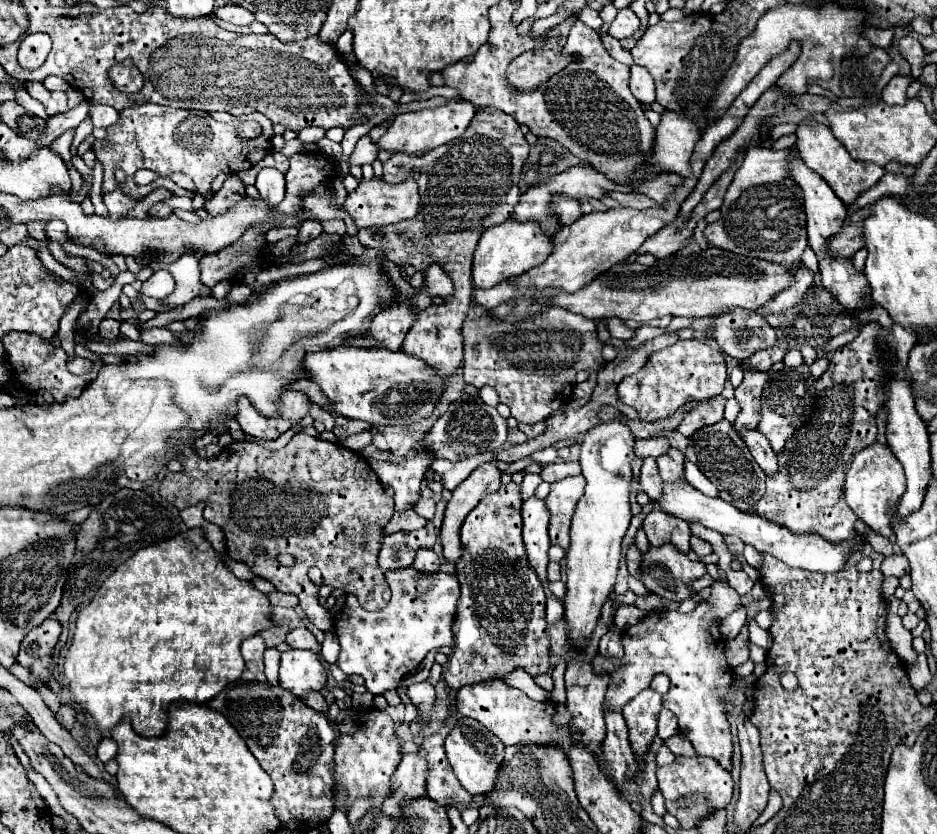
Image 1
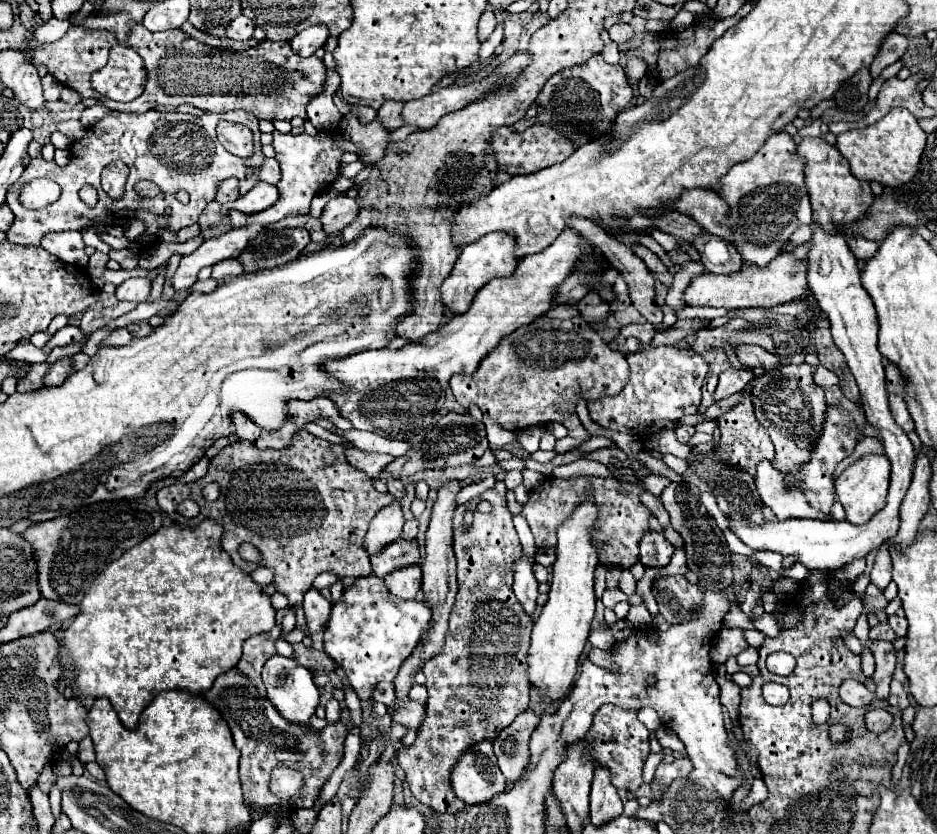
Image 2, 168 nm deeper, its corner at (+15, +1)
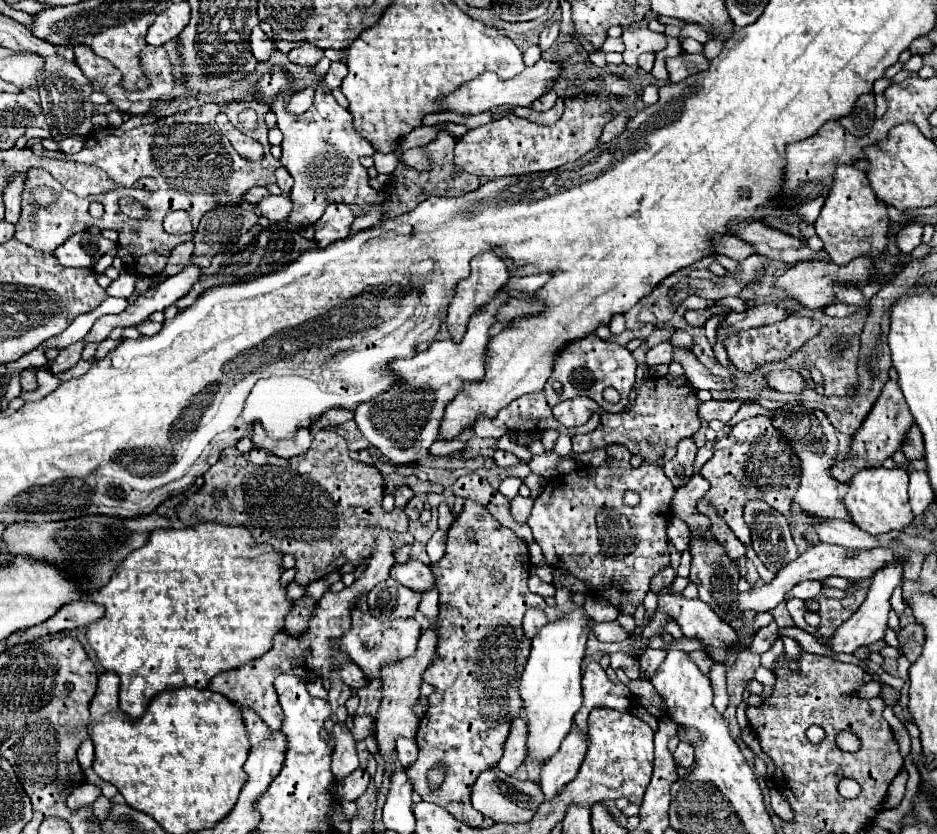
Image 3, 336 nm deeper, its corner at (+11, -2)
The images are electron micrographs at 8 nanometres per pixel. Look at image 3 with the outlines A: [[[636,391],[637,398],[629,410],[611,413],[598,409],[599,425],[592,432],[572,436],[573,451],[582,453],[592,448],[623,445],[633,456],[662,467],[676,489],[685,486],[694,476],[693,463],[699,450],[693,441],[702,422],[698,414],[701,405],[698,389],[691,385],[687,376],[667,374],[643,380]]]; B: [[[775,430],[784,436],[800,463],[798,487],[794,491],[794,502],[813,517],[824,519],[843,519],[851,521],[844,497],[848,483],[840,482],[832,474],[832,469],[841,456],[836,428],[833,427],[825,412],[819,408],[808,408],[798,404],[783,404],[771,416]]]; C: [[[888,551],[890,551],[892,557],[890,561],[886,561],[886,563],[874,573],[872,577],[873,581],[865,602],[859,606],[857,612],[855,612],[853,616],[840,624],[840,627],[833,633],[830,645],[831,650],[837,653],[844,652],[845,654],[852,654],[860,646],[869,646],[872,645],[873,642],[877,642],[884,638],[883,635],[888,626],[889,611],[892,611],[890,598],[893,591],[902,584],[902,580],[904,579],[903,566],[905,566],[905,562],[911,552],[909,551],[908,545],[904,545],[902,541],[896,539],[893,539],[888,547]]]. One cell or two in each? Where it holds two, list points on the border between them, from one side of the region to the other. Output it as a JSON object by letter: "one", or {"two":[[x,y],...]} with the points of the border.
{"A":{"two":[[692,437],[688,436],[681,439],[676,445],[676,452],[661,466]]},"B":"one","C":"one"}

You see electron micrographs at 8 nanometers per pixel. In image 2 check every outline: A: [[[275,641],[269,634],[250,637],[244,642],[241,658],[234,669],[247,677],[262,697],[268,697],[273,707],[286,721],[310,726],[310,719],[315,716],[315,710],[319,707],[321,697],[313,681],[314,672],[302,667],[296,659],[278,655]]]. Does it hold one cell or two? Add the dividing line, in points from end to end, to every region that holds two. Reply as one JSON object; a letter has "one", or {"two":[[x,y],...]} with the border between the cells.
{"A":{"two":[[277,655],[271,656],[261,669],[261,679],[268,696]]}}

